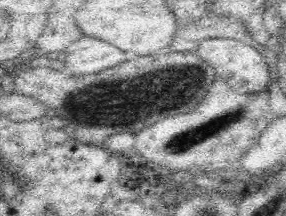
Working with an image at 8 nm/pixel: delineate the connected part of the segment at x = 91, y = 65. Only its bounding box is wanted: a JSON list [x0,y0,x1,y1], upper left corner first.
[61,37,125,76]

